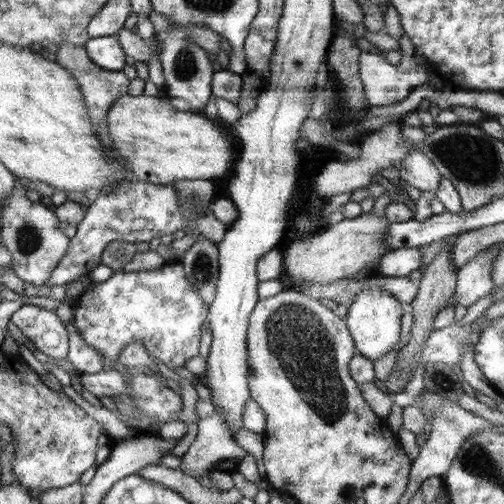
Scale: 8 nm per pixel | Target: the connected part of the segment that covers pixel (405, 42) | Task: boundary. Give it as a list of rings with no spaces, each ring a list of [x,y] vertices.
[[[402,32],[401,39],[398,40],[401,49],[401,61],[398,65],[390,64],[386,59],[385,54],[378,55],[363,51],[359,56],[359,68],[361,79],[365,87],[366,96],[368,96],[368,103],[370,107],[373,106],[388,106],[388,104],[396,104],[402,102],[412,90],[422,84],[429,84],[428,67],[418,65],[415,58],[414,44],[406,33]]]

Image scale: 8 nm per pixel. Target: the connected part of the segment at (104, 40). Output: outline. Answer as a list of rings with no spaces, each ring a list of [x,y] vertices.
[[[118,35],[90,38],[85,44],[89,57],[102,68],[124,70],[126,54]]]

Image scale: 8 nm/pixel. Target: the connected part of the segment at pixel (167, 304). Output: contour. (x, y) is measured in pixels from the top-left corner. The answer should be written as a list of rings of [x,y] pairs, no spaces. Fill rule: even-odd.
[[[179,261],[166,262],[155,270],[124,272],[115,270],[105,282],[91,282],[73,302],[73,325],[84,342],[102,355],[104,372],[115,370],[114,362],[130,342],[142,342],[150,357],[156,358],[169,369],[185,367],[185,362],[196,357],[202,325],[208,316],[208,306],[186,280],[184,267]]]

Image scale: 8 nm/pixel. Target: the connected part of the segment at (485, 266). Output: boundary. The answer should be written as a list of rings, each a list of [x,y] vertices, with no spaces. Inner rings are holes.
[[[483,250],[470,262],[464,263],[457,270],[455,297],[460,306],[472,306],[484,298],[495,287],[491,270],[499,252],[485,253]]]

